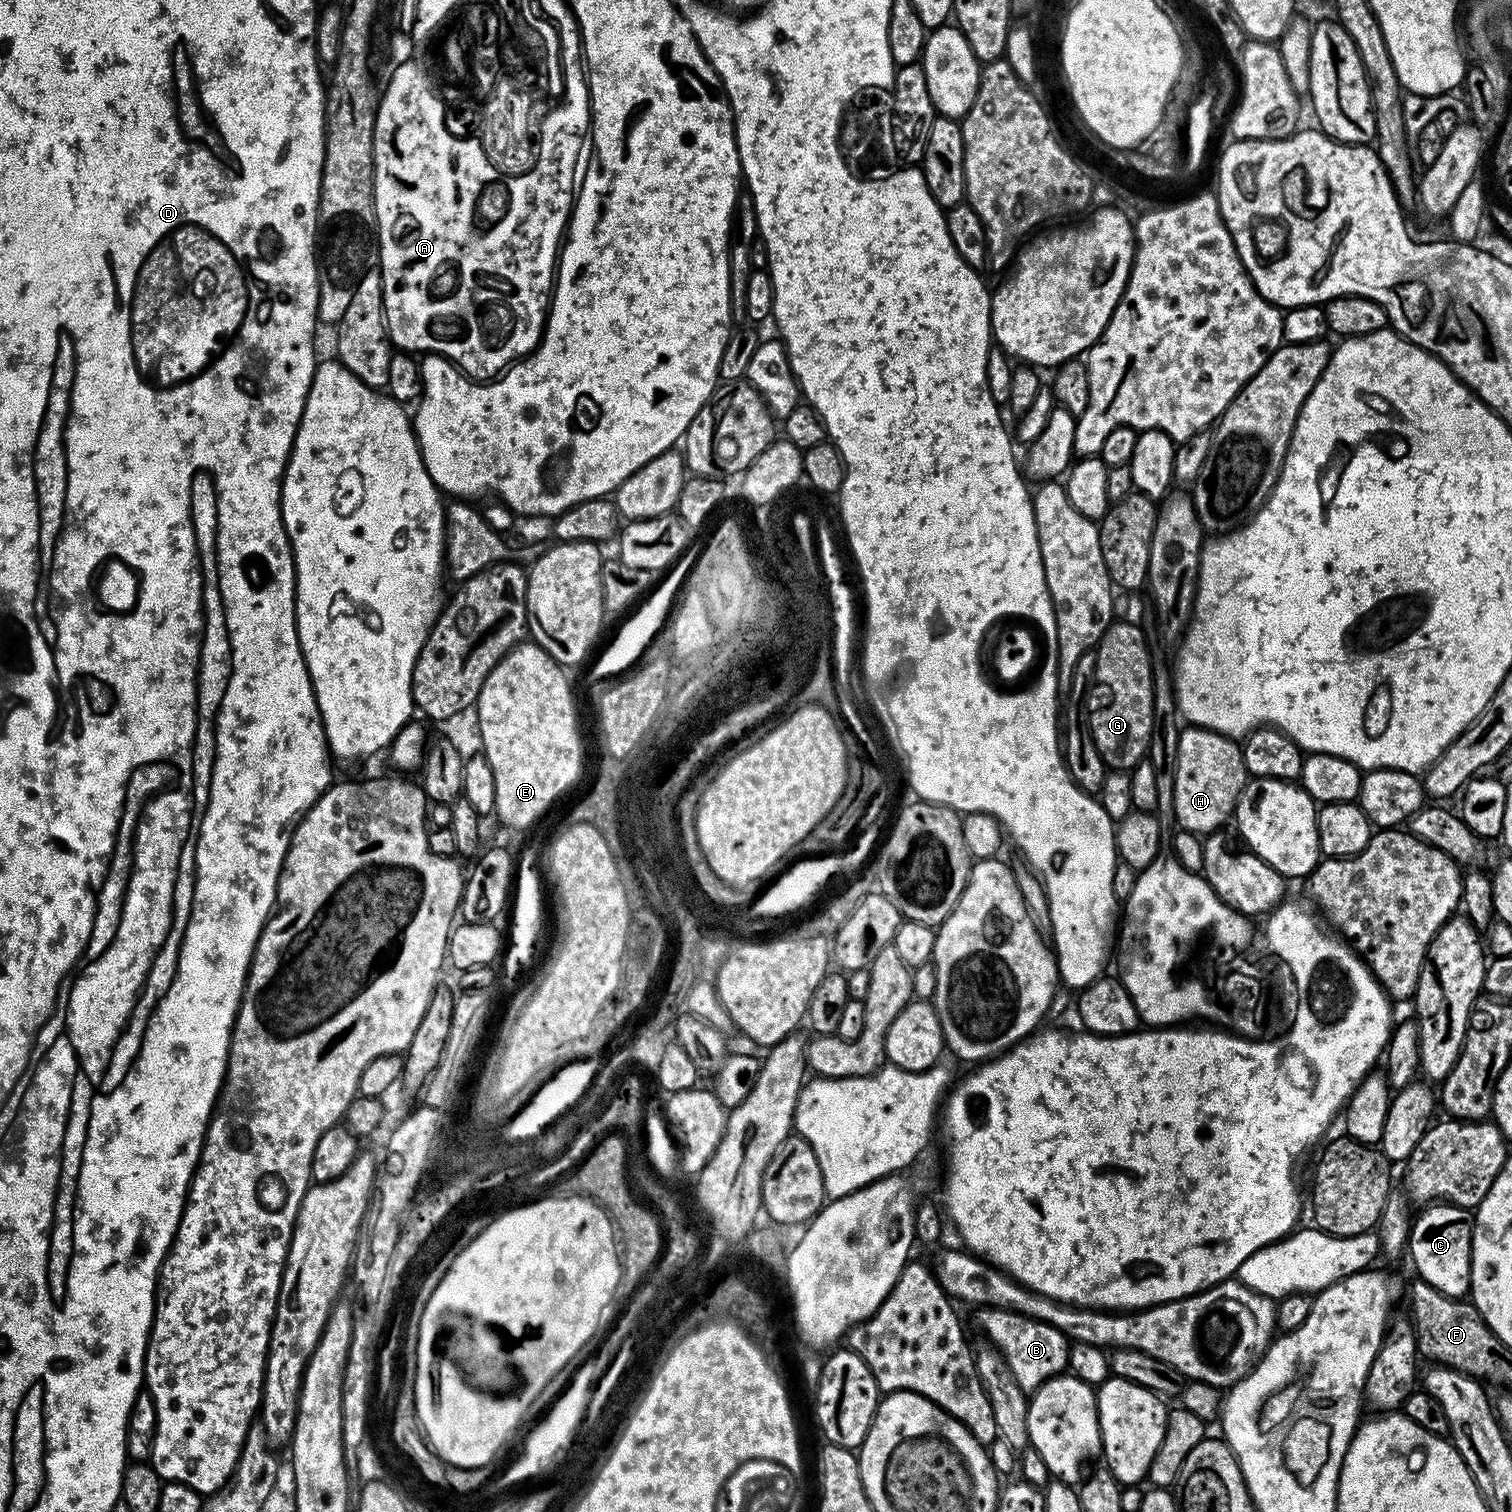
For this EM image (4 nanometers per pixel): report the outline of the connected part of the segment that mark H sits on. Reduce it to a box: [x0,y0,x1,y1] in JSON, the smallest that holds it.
[1172,727,1250,834]

